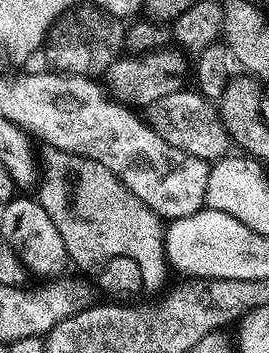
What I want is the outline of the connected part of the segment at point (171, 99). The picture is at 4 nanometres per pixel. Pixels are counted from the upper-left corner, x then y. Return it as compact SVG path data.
M194 89L170 93L152 102L146 109L146 121L168 145L209 163L223 158L232 143L215 104Z

